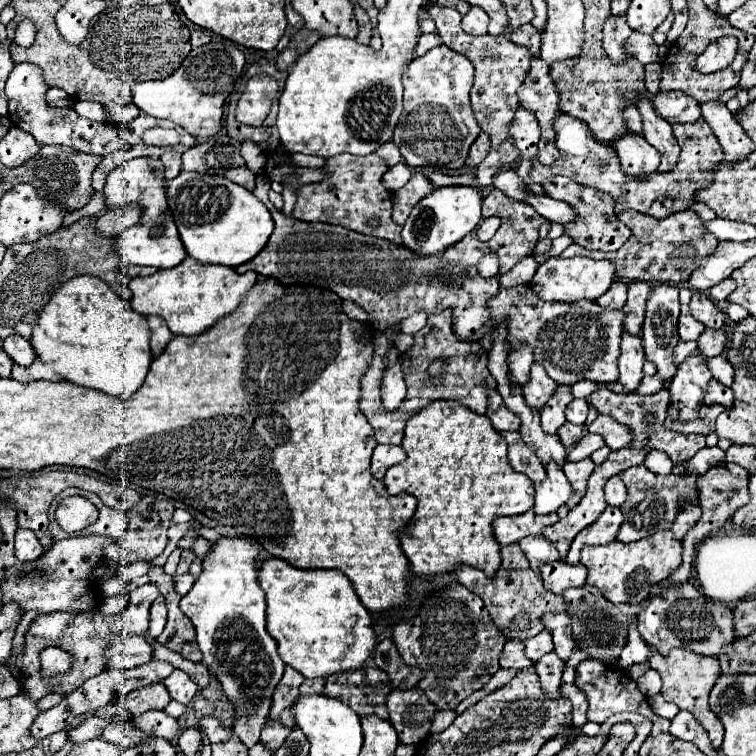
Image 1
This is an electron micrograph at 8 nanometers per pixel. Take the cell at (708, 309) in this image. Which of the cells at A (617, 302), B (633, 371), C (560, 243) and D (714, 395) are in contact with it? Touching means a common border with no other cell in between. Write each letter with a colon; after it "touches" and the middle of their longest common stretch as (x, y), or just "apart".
A: apart
B: apart
C: apart
D: apart

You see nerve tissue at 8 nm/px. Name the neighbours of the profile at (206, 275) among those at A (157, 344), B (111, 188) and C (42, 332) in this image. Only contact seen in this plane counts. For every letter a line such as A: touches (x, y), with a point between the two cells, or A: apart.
A: touches (164, 322)
B: touches (173, 266)
C: touches (136, 311)

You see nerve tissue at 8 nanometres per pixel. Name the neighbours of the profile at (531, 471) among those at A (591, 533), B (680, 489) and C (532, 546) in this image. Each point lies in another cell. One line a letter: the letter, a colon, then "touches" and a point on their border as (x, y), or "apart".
A: apart
B: apart
C: apart

